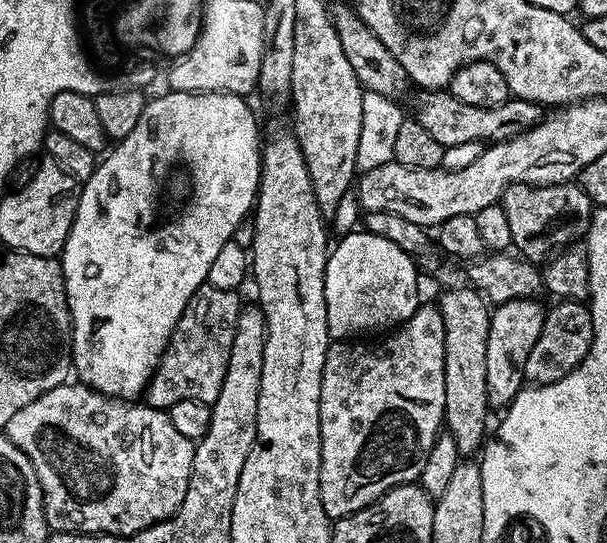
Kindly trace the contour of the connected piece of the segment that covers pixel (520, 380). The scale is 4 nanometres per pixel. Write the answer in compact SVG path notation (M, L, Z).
M539 299L531 300L511 300L505 304L495 305L490 312L490 334L486 338L486 390L488 391L489 409L499 410L507 409L512 400L521 388L525 387L524 367L526 358L530 358L530 350L534 350L534 342L542 334L544 325L545 305L540 305Z

